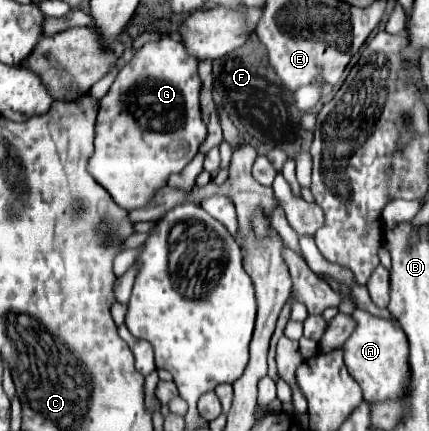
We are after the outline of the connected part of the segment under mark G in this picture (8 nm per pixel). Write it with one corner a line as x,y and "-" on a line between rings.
162,37
160,41
144,43
136,49
132,61
120,69
110,91
100,99
94,153
88,159
88,173
126,211
150,203
150,197
166,185
166,179
172,173
182,171
200,151
200,145
206,139
206,125
200,111
200,89
202,81
198,75
198,59
190,57
180,41

